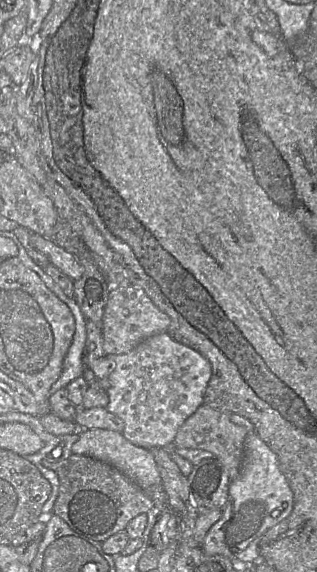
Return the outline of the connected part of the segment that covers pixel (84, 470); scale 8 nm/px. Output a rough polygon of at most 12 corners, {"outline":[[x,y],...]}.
{"outline":[[58,462],[53,514],[103,542],[154,504],[111,464]]}

